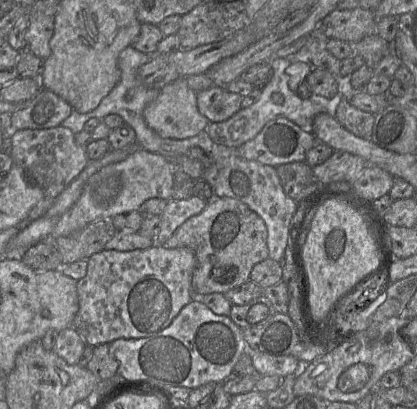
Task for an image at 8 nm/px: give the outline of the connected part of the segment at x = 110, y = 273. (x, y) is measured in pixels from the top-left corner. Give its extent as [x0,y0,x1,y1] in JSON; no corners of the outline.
[72,244,196,345]

